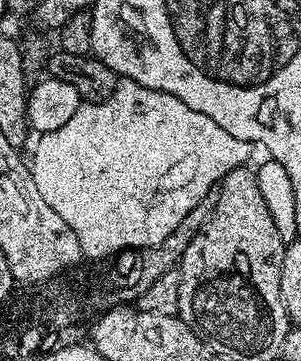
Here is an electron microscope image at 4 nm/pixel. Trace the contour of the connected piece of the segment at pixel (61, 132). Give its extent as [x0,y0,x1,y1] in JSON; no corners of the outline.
[28,79,252,258]

